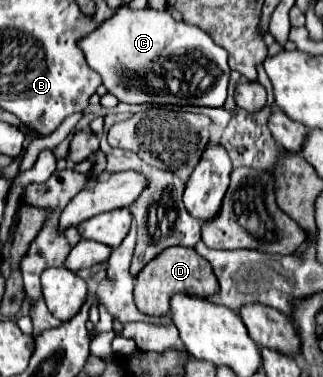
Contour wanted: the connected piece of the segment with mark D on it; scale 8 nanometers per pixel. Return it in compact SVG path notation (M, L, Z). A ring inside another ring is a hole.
M168 248L168 252L160 254L152 264L146 264L146 268L136 278L134 288L134 302L140 312L148 316L168 316L170 314L170 298L174 294L188 294L196 298L210 298L212 294L220 292L218 280L210 268L210 264L196 254L194 248Z

